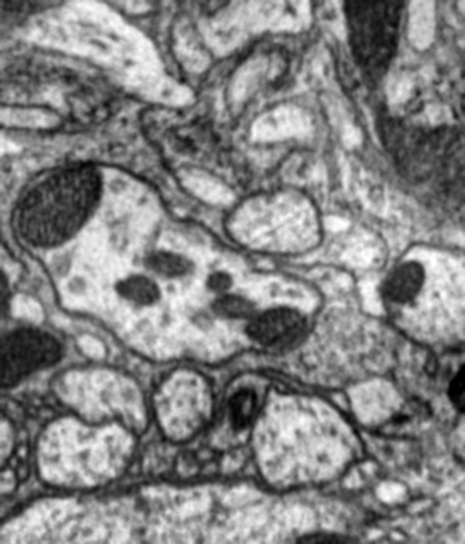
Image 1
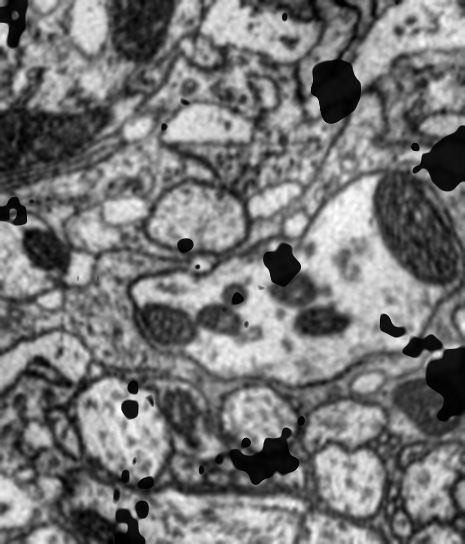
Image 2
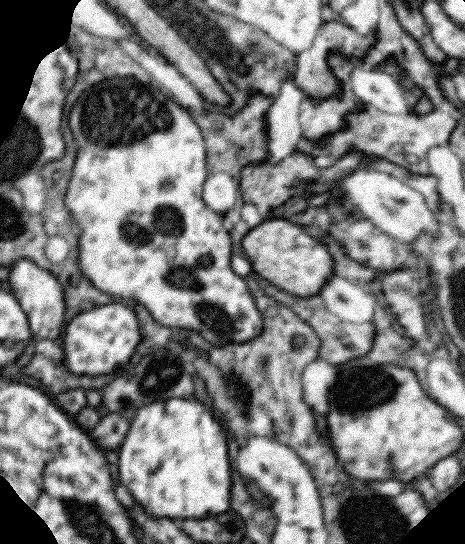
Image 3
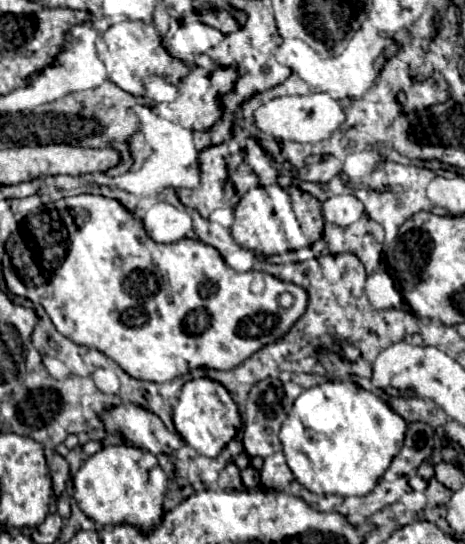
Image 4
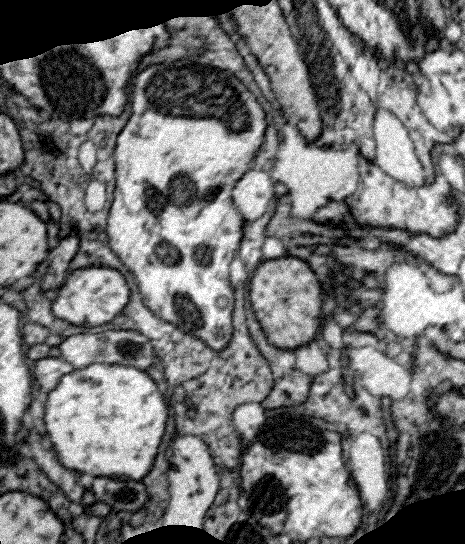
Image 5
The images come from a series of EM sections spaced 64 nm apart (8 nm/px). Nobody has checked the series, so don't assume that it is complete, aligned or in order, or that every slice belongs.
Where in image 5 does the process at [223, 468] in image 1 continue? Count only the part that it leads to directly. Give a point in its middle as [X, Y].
[48, 371]

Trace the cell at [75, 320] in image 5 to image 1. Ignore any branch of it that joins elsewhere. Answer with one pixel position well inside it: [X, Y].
[183, 402]

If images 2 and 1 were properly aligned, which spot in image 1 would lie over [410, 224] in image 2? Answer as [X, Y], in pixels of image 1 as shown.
[59, 203]

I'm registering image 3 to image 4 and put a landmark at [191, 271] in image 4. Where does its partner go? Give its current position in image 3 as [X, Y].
[204, 239]

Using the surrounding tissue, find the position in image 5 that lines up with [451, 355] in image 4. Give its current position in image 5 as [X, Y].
[218, 498]

